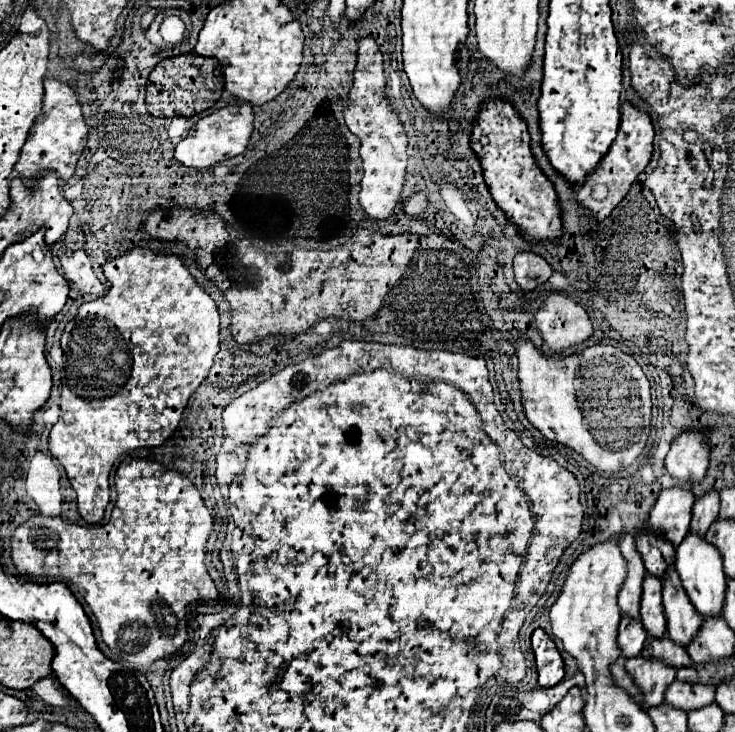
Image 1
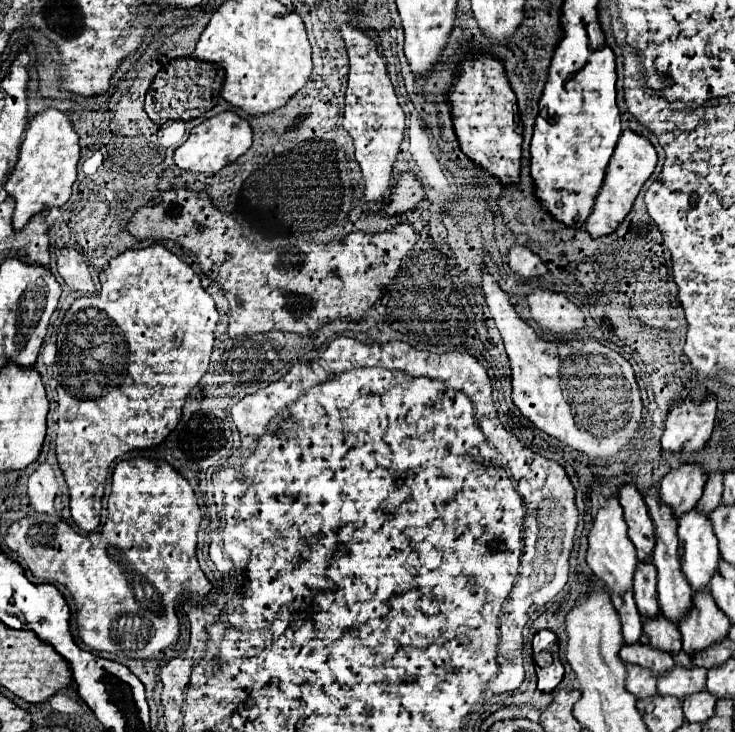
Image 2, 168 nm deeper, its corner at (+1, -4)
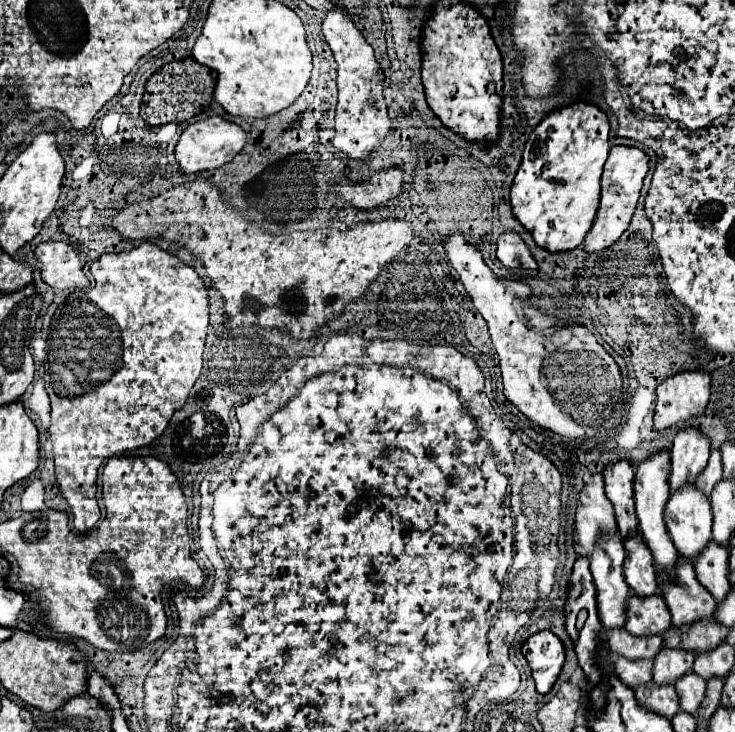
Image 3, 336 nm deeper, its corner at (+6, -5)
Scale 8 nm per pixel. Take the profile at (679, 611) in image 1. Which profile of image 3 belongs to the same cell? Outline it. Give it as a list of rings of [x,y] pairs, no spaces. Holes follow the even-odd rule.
[[[663,449],[663,451],[651,453],[647,459],[641,461],[641,465],[637,465],[637,473],[635,473],[635,481],[633,481],[633,491],[635,491],[633,497],[635,497],[635,507],[637,507],[639,531],[653,553],[657,571],[671,571],[677,563],[677,549],[675,549],[675,545],[667,533],[665,521],[663,521],[663,509],[665,509],[665,503],[667,503],[669,493],[671,493],[669,483],[667,483],[669,469],[671,469],[669,451]]]

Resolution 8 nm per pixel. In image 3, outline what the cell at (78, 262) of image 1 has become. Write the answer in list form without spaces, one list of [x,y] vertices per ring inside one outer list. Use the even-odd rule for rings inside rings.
[[[47,241],[35,247],[41,279],[53,289],[87,289],[89,281],[81,271],[77,253],[65,241]]]

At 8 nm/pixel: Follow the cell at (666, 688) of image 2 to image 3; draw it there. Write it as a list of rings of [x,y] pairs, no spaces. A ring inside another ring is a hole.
[[[663,645],[661,653],[657,653],[655,657],[653,681],[657,685],[677,681],[685,671],[693,667],[693,659],[693,653],[681,653],[681,649],[665,649]]]

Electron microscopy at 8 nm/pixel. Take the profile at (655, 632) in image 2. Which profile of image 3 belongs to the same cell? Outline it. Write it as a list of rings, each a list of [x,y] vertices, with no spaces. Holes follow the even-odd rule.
[[[631,595],[627,601],[625,629],[633,635],[657,635],[671,627],[671,613],[665,601],[657,595]]]

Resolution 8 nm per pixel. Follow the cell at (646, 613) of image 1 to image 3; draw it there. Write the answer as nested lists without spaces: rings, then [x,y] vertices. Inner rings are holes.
[[[635,531],[629,539],[623,539],[623,543],[625,543],[625,551],[627,551],[627,557],[623,563],[625,581],[641,597],[655,595],[659,585],[657,585],[657,577],[655,577],[655,569],[653,569],[651,549],[645,547],[645,541],[639,531]]]

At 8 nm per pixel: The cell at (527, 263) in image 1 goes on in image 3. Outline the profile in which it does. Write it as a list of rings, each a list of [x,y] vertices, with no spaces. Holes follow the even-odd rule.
[[[505,231],[497,239],[497,259],[505,267],[537,269],[537,261],[531,257],[527,245],[515,231]]]

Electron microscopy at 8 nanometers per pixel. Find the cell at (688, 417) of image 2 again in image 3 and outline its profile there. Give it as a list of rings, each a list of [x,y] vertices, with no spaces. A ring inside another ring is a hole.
[[[683,371],[661,381],[657,385],[655,427],[663,431],[667,425],[703,415],[709,401],[709,381],[705,371]]]

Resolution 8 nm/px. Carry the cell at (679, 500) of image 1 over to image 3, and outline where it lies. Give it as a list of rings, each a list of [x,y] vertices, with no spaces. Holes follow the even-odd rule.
[[[681,429],[675,435],[671,447],[671,475],[669,475],[671,489],[677,489],[685,483],[695,483],[695,477],[705,469],[707,459],[709,459],[709,437],[701,435],[699,429]]]

